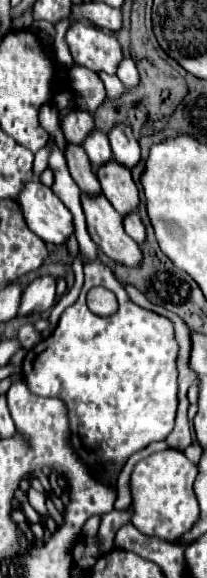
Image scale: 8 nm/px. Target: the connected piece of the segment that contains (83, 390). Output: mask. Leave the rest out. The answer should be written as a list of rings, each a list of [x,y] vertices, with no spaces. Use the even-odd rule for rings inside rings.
[[[55,142],[49,144],[49,152],[49,168],[55,176],[51,190],[71,212],[79,250],[87,258],[83,266],[85,284],[79,300],[61,314],[53,334],[27,352],[23,376],[29,390],[37,396],[53,396],[67,404],[71,444],[77,456],[89,470],[97,470],[99,464],[105,466],[109,470],[107,484],[115,484],[121,466],[131,454],[155,440],[165,440],[173,430],[177,410],[177,342],[173,340],[171,322],[133,304],[113,272],[99,262],[97,246],[85,226],[79,200],[81,190],[71,178],[65,156]],[[93,286],[103,286],[117,296],[119,310],[115,314],[103,318],[87,308],[85,296]]]

